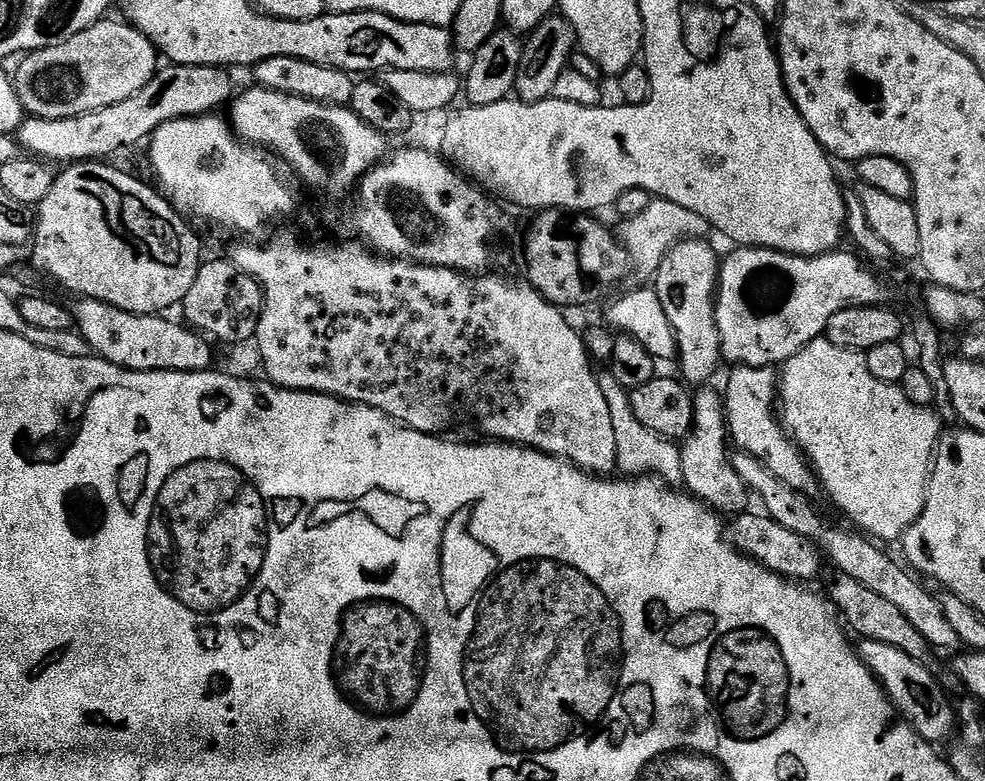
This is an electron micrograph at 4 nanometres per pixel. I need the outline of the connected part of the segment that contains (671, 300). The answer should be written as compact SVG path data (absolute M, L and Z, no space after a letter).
M687 238L673 243L654 273L654 287L670 326L674 326L679 375L689 385L704 386L722 365L720 335L716 321L716 294L720 278L721 257L704 238Z

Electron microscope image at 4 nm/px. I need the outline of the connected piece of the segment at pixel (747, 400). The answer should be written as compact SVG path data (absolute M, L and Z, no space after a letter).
M736 366L731 371L728 376L728 392L723 393L724 415L728 422L731 443L739 451L748 452L758 458L758 462L762 462L762 466L766 466L766 470L770 470L774 478L778 478L794 491L805 494L817 491L818 481L812 465L778 419L777 369Z

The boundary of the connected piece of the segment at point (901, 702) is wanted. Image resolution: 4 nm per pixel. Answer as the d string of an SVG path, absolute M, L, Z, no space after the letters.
M860 640L858 655L860 661L876 675L876 681L884 687L884 693L892 701L897 713L907 719L923 740L937 742L936 740L951 738L952 731L956 728L958 712L952 709L951 702L947 700L949 697L946 695L946 689L930 674L930 670L914 662L910 654L873 640Z

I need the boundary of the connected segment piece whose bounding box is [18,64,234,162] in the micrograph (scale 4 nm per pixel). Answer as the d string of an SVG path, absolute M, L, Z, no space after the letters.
M185 64L164 67L145 88L138 90L138 94L126 98L126 102L65 120L25 119L18 133L21 149L45 162L100 162L139 140L147 141L166 122L185 120L188 116L207 116L233 99L232 80L228 77L231 75L224 68Z

